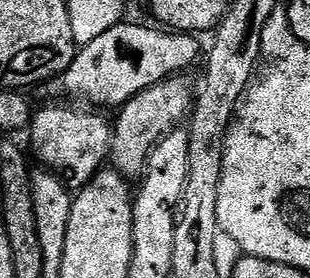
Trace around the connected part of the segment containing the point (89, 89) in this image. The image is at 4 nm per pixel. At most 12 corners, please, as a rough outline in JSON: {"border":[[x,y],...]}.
{"border":[[121,21],[77,50],[66,94],[119,109],[195,65],[195,34]]}

